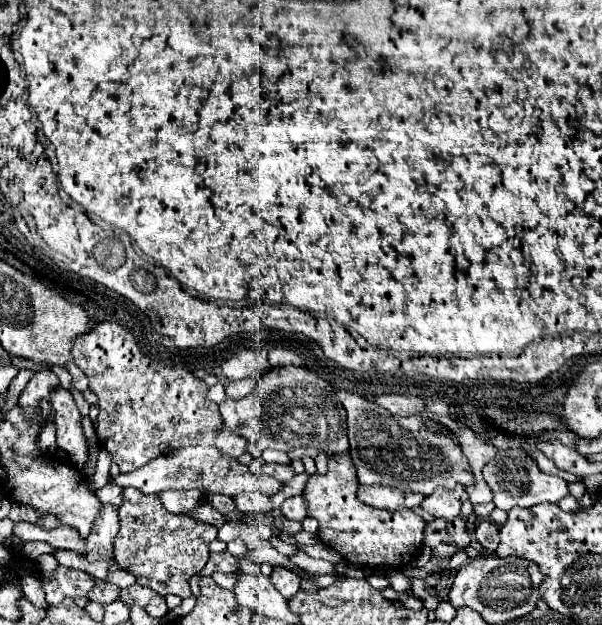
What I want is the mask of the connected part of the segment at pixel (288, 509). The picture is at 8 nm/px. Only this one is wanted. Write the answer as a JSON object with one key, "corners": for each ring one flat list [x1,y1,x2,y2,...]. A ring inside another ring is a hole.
{"corners":[[300,495,288,497,288,499,282,503,282,513,284,513,284,517,288,517,288,519,302,521,302,519,306,517,306,503,302,503,302,497,300,497]]}

